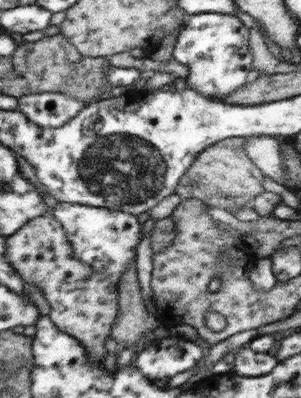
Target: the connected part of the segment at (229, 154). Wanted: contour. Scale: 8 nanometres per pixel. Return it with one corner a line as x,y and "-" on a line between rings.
232,138
223,140
207,148
197,158
194,165
182,177
178,185
178,193
184,198
200,198
220,209
240,209
254,207
254,197
264,193
264,174
261,169
247,156
247,139

